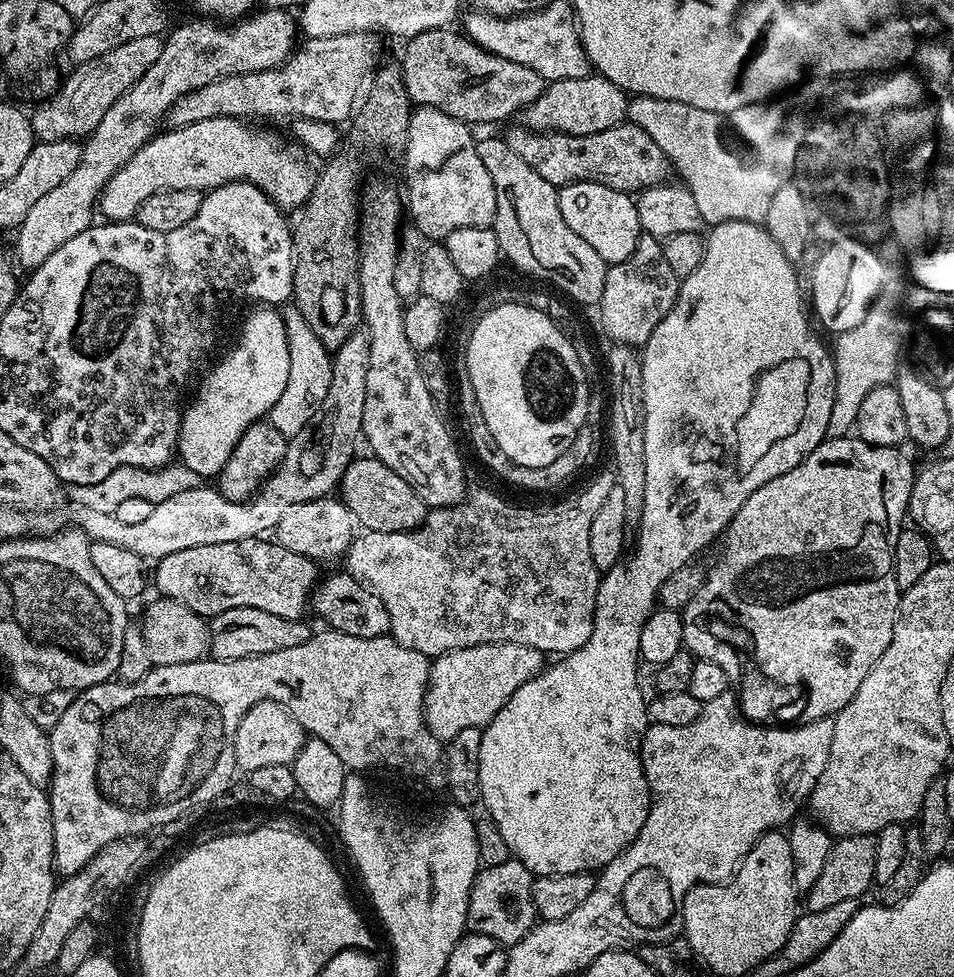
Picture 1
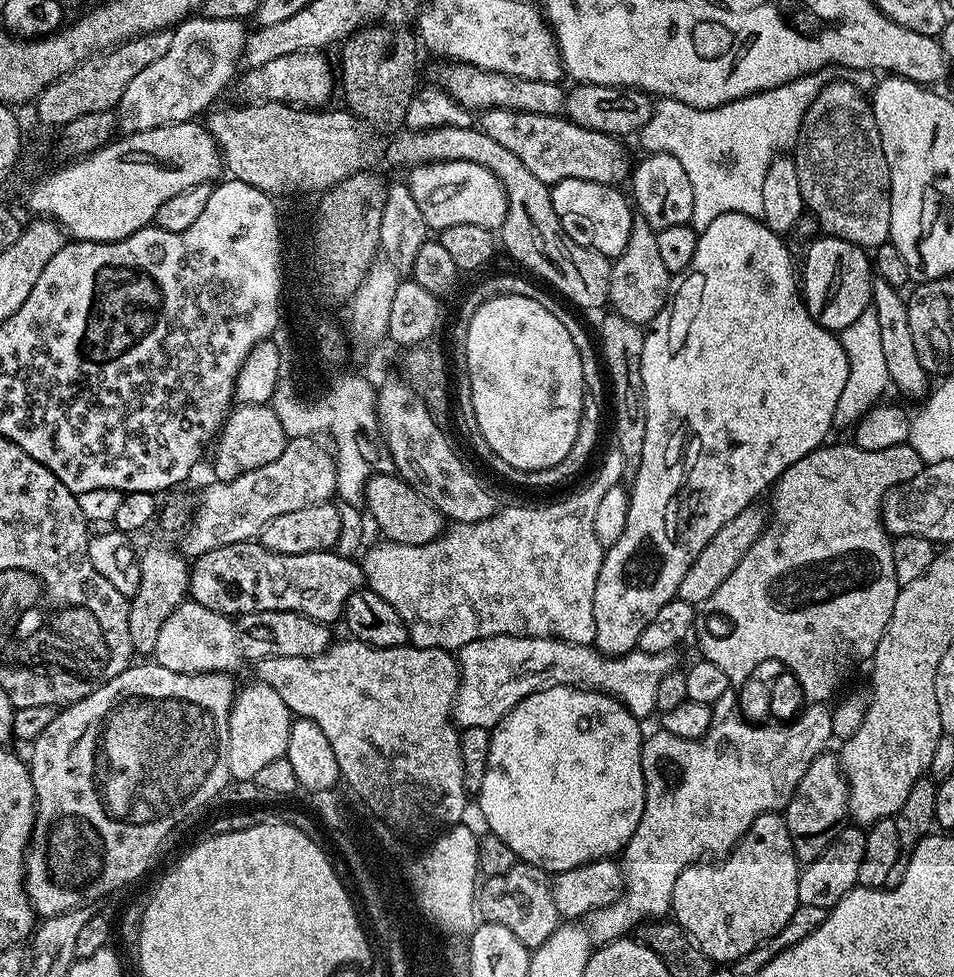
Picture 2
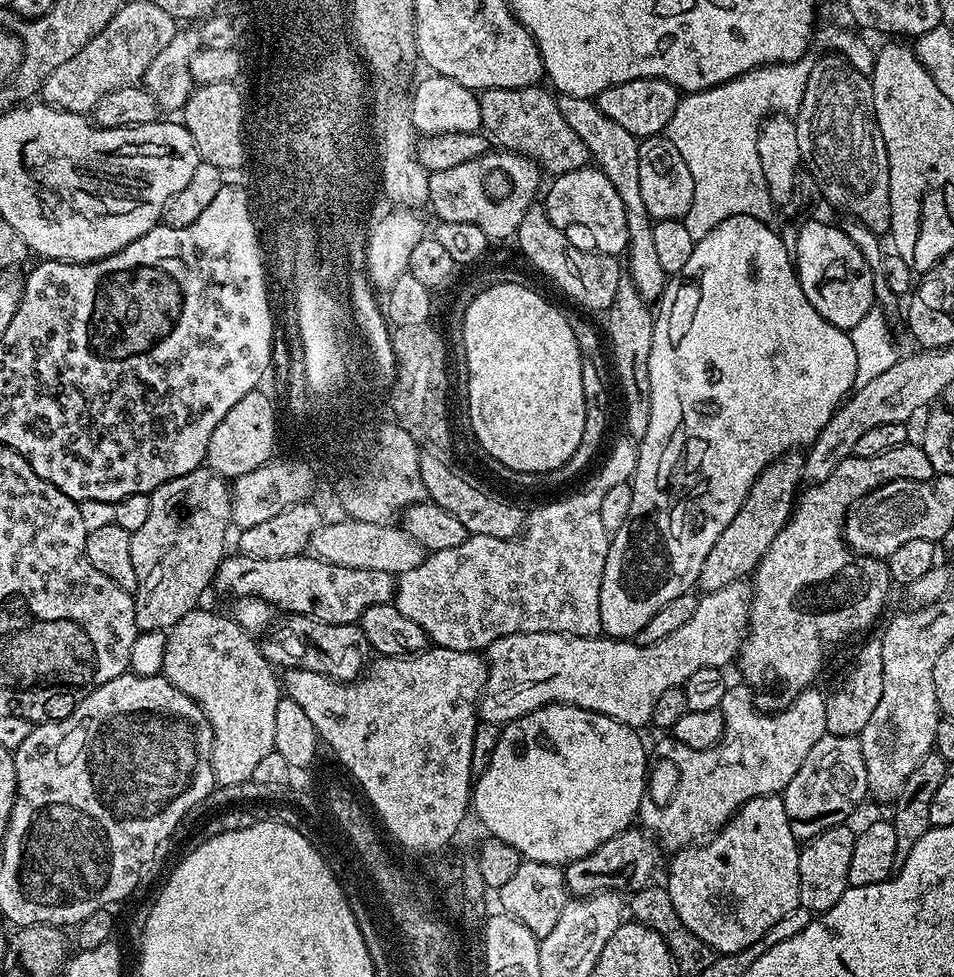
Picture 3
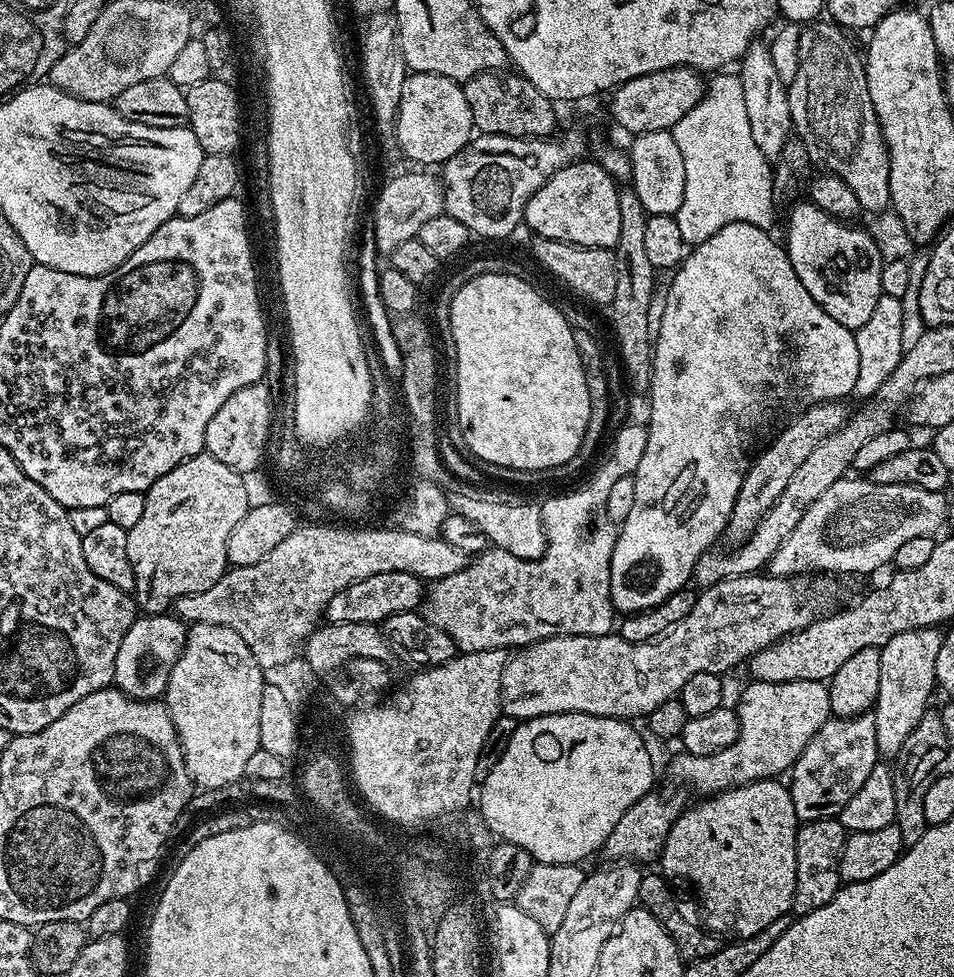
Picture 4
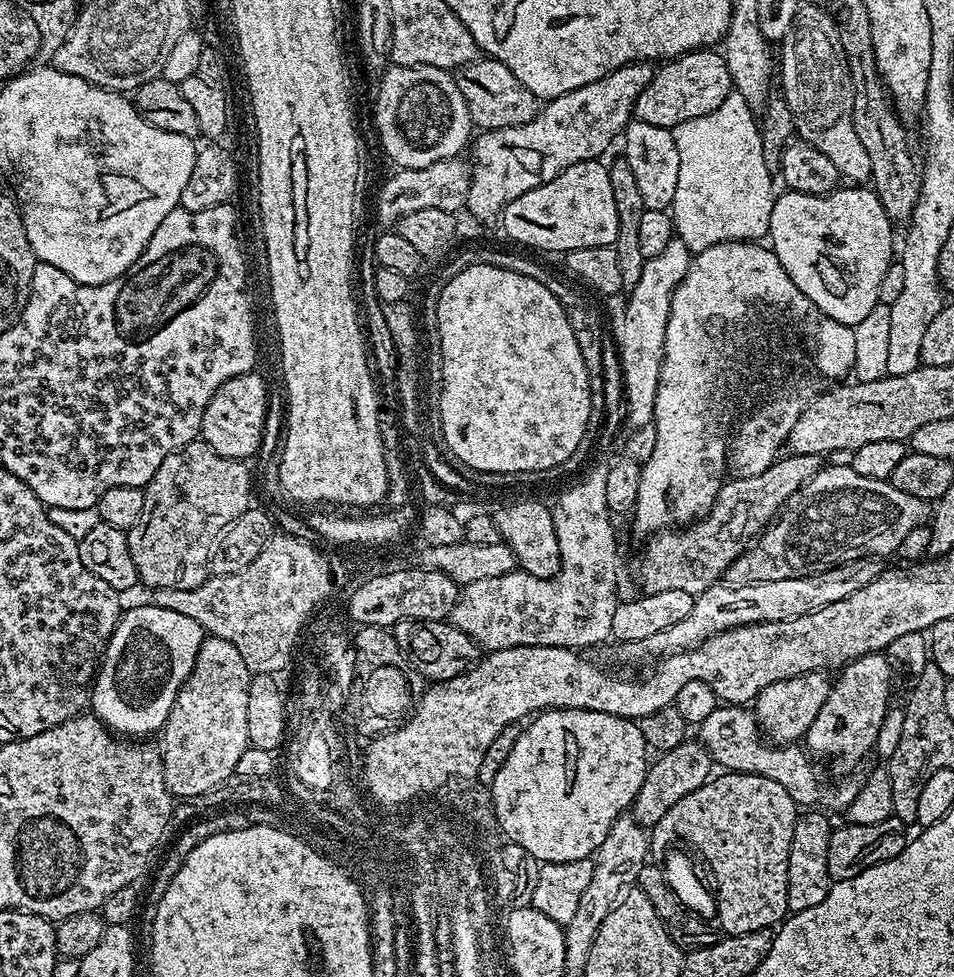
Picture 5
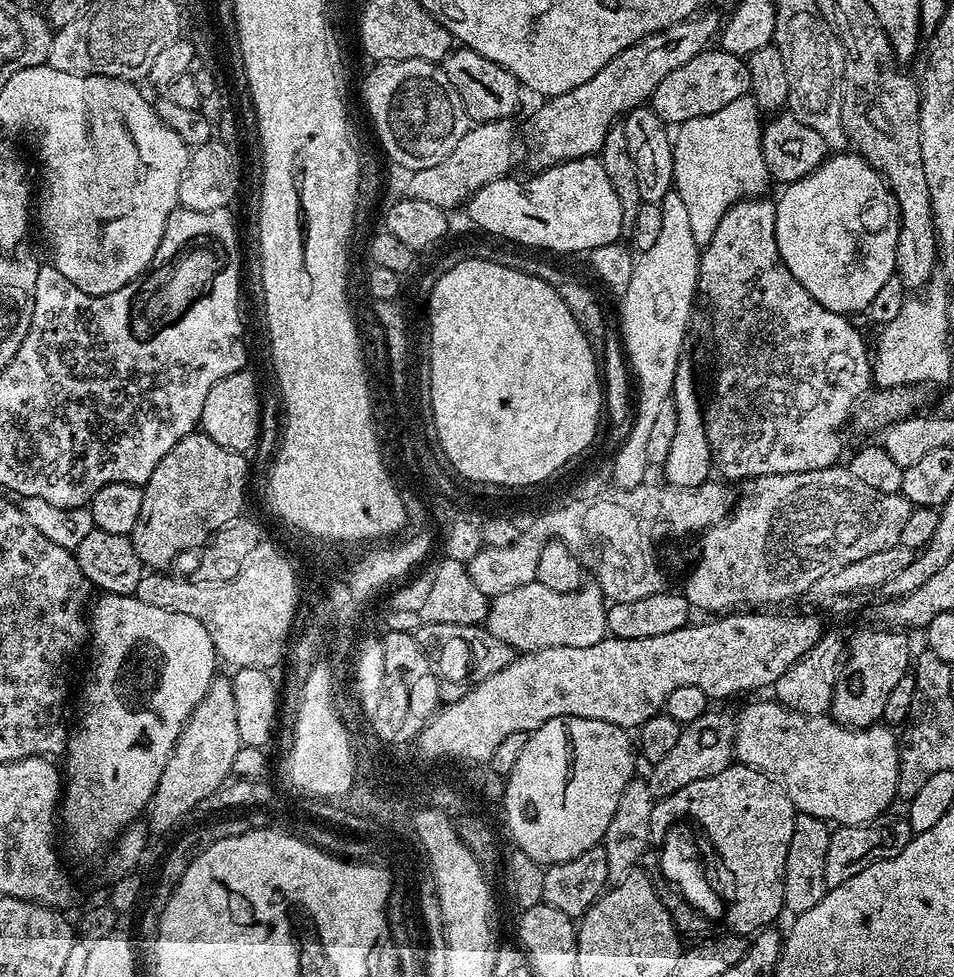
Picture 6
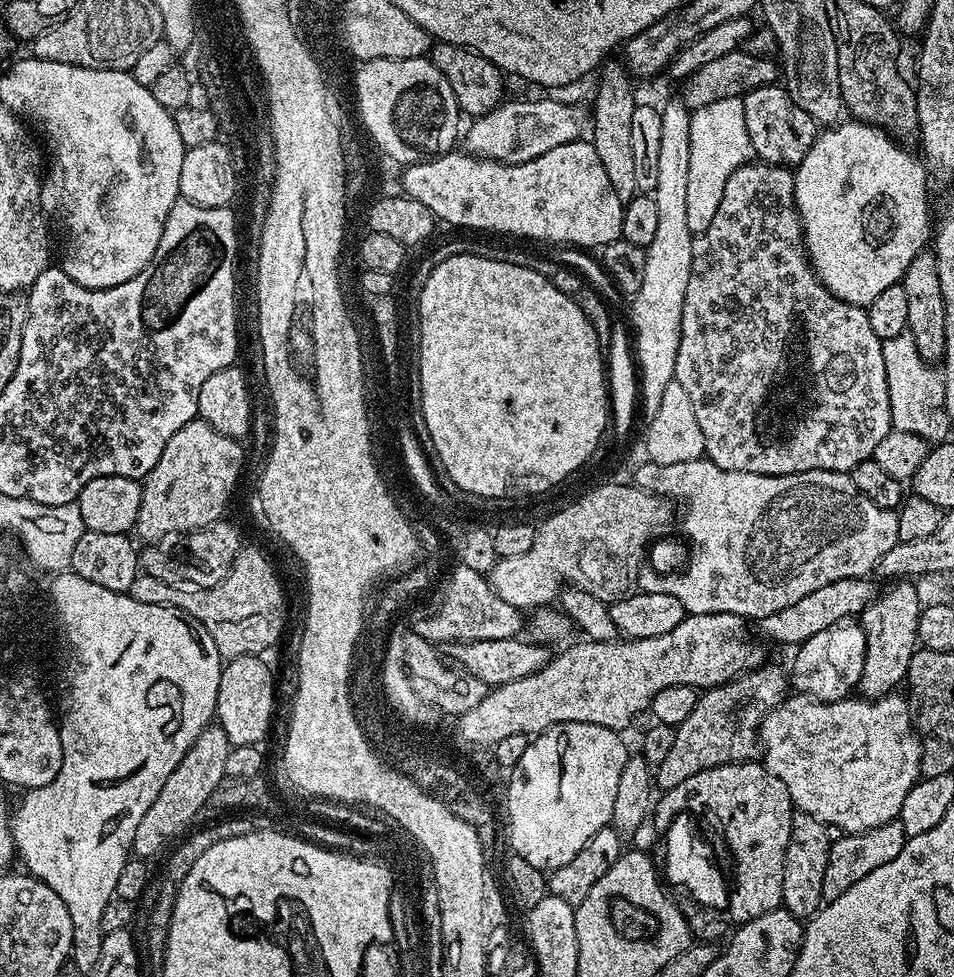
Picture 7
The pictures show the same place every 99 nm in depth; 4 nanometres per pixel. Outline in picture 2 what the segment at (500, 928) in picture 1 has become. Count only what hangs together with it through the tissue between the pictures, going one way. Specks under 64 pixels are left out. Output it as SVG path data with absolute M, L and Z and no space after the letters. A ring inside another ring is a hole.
M517 862L506 874L487 877L479 885L478 912L487 923L506 926L529 950L542 946L562 923L554 906L549 873L523 862Z

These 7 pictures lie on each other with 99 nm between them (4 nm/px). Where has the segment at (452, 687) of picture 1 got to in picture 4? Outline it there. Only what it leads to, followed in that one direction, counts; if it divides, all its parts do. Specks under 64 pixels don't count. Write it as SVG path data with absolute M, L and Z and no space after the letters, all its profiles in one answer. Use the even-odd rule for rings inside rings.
M767 574L735 576L734 578L726 578L714 586L703 589L697 595L694 610L690 610L690 614L686 614L686 618L682 618L682 622L678 622L678 626L671 628L665 636L660 637L658 640L652 640L648 644L631 644L618 634L609 634L606 636L555 636L554 638L540 640L536 644L527 644L525 648L517 648L509 655L508 665L503 668L502 686L500 687L500 707L503 715L513 716L517 722L533 720L539 716L549 716L550 714L562 714L563 712L585 712L595 716L613 716L619 720L626 721L631 721L633 719L632 716L647 718L655 708L662 706L662 702L677 699L682 686L686 686L686 682L689 678L694 678L694 674L702 674L703 672L725 674L724 672L730 671L735 664L741 663L740 665L743 665L754 653L761 652L766 646L776 643L782 637L789 636L792 632L802 630L806 626L813 624L814 621L827 617L841 603L841 601L839 602L840 584L836 580L839 579L833 578L828 574L820 574L812 579L809 579L804 574L787 578Z

